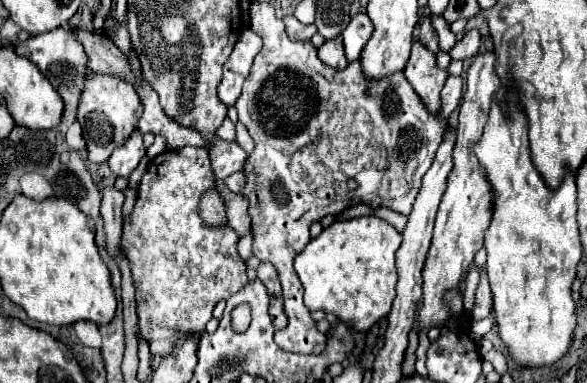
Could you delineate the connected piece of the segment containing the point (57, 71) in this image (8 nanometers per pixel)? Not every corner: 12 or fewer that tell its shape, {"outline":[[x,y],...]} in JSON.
{"outline":[[54,29],[16,45],[58,89],[86,79],[76,29]]}

